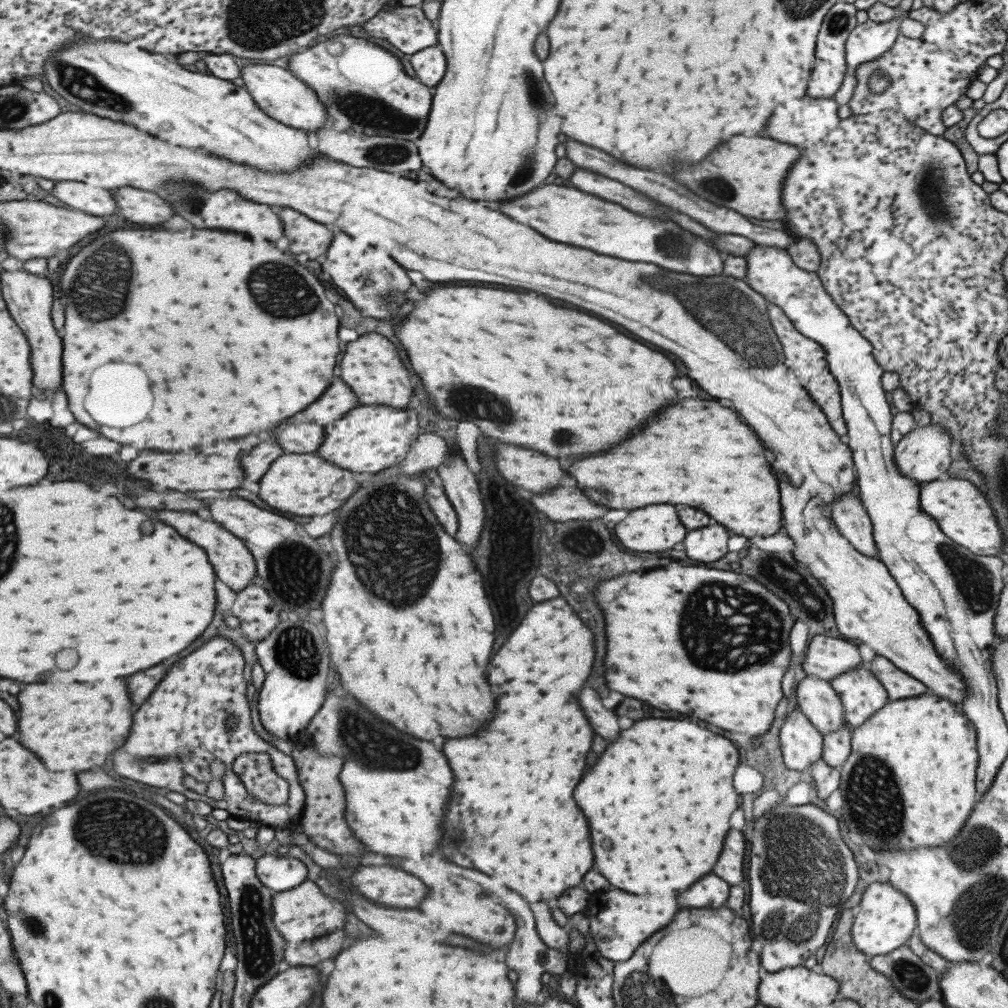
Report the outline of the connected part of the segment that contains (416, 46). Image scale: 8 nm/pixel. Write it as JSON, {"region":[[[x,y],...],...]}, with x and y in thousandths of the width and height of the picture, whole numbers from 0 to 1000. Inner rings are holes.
{"region":[[[415,6],[378,9],[357,25],[366,36],[384,40],[400,54],[409,55],[434,45],[434,30]]]}

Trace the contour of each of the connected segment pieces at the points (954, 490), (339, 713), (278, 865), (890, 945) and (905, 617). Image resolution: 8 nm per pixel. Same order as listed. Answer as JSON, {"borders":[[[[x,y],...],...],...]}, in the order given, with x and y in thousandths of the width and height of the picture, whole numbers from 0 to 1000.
{"borders":[[[[935,473],[925,476],[912,485],[913,505],[931,520],[932,526],[947,540],[968,551],[992,552],[996,544],[996,534],[985,506],[977,496],[975,486],[960,476]]],[[[330,679],[330,685],[324,685],[321,695],[311,714],[307,715],[303,726],[307,727],[311,743],[318,750],[335,750],[339,754],[335,768],[341,786],[341,813],[345,822],[357,833],[364,845],[384,850],[398,849],[401,852],[412,850],[412,845],[430,847],[438,829],[436,817],[439,812],[439,800],[449,776],[441,752],[426,736],[400,730],[382,716],[370,716],[372,712],[364,702],[356,700],[344,688],[334,690],[332,683],[336,683],[336,679]]],[[[257,848],[252,853],[252,866],[258,876],[273,886],[287,883],[304,873],[301,855],[278,848]]],[[[881,875],[864,876],[854,886],[852,892],[852,905],[846,909],[843,921],[844,935],[851,943],[854,943],[860,950],[870,947],[880,946],[900,937],[901,931],[908,925],[909,907],[906,898],[902,892],[889,881],[886,881]]],[[[771,474],[771,478],[773,478],[773,488],[775,488],[773,494],[775,494],[775,506],[777,506],[776,526],[787,537],[786,553],[791,558],[798,560],[799,563],[803,565],[802,568],[817,582],[825,597],[825,608],[831,628],[838,635],[860,639],[868,650],[883,655],[889,664],[895,665],[898,669],[915,677],[920,684],[926,686],[927,689],[939,693],[948,702],[952,702],[952,696],[958,689],[956,688],[958,677],[954,675],[954,671],[946,663],[942,663],[928,647],[919,625],[914,623],[910,606],[899,598],[893,583],[882,569],[880,563],[872,555],[856,552],[850,548],[831,529],[827,519],[822,518],[824,516],[822,505],[815,505],[807,493],[793,490],[793,484],[781,482],[779,474]]]]}

